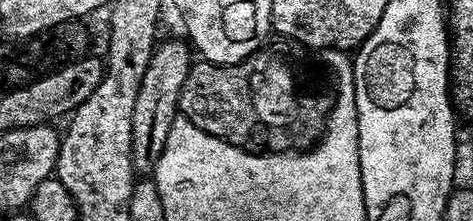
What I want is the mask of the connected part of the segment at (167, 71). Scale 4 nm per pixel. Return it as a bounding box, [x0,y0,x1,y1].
[132,37,194,176]

